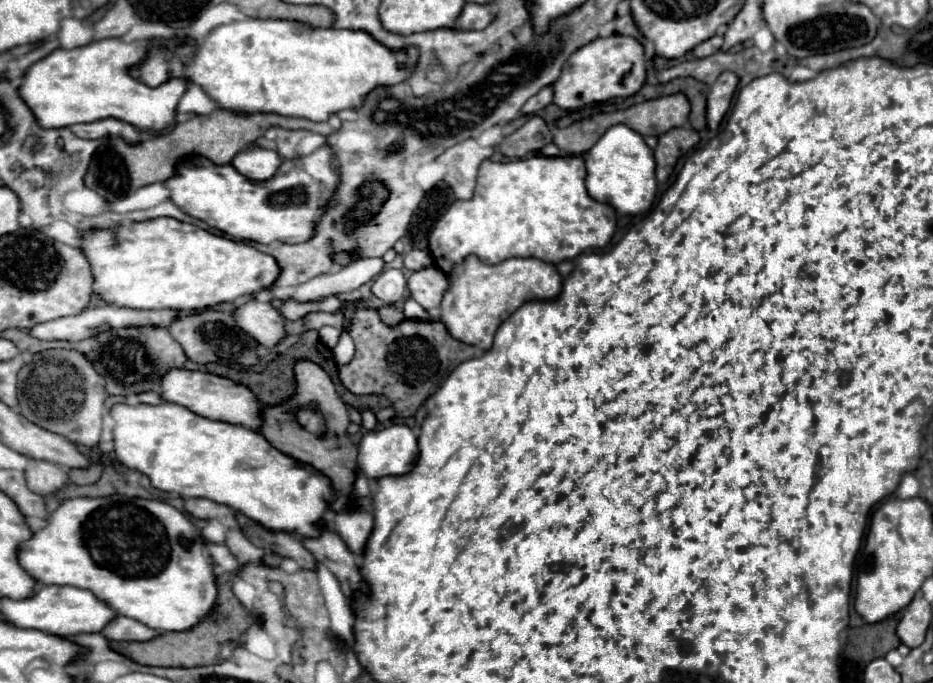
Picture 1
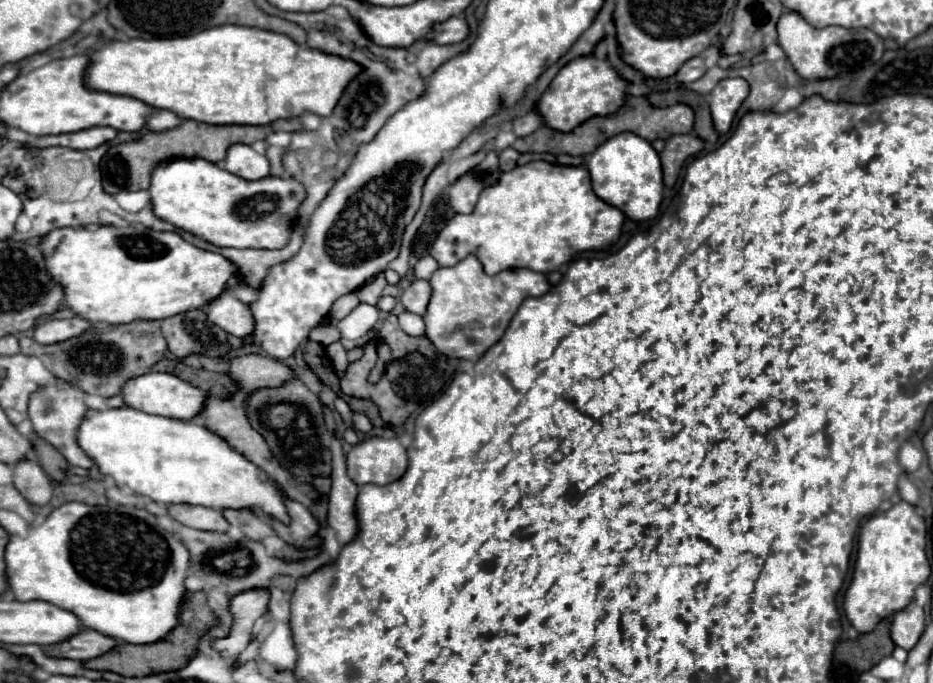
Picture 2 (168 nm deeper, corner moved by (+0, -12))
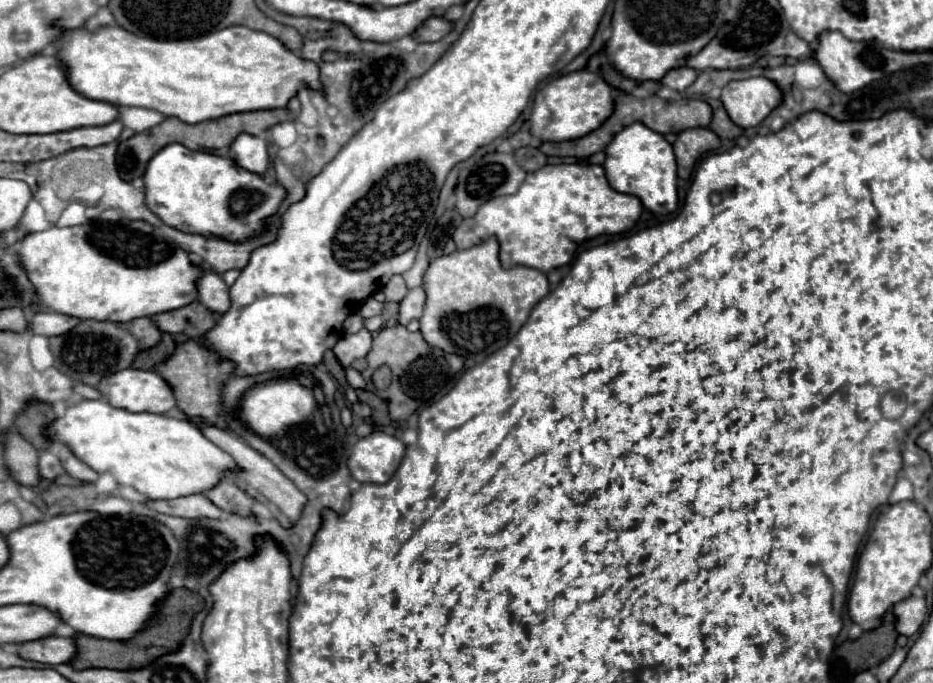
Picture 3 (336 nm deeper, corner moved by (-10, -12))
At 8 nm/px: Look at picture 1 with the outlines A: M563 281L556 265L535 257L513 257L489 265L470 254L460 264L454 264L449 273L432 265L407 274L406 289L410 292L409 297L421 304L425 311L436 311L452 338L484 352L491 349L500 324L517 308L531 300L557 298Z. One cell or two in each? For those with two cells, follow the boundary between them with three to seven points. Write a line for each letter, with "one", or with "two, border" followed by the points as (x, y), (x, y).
A: two, border (446, 273), (448, 285), (442, 293), (436, 311)

